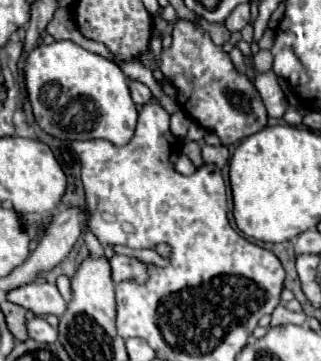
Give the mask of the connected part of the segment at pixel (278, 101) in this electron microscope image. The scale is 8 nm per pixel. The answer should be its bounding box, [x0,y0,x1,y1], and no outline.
[254,71,288,119]

